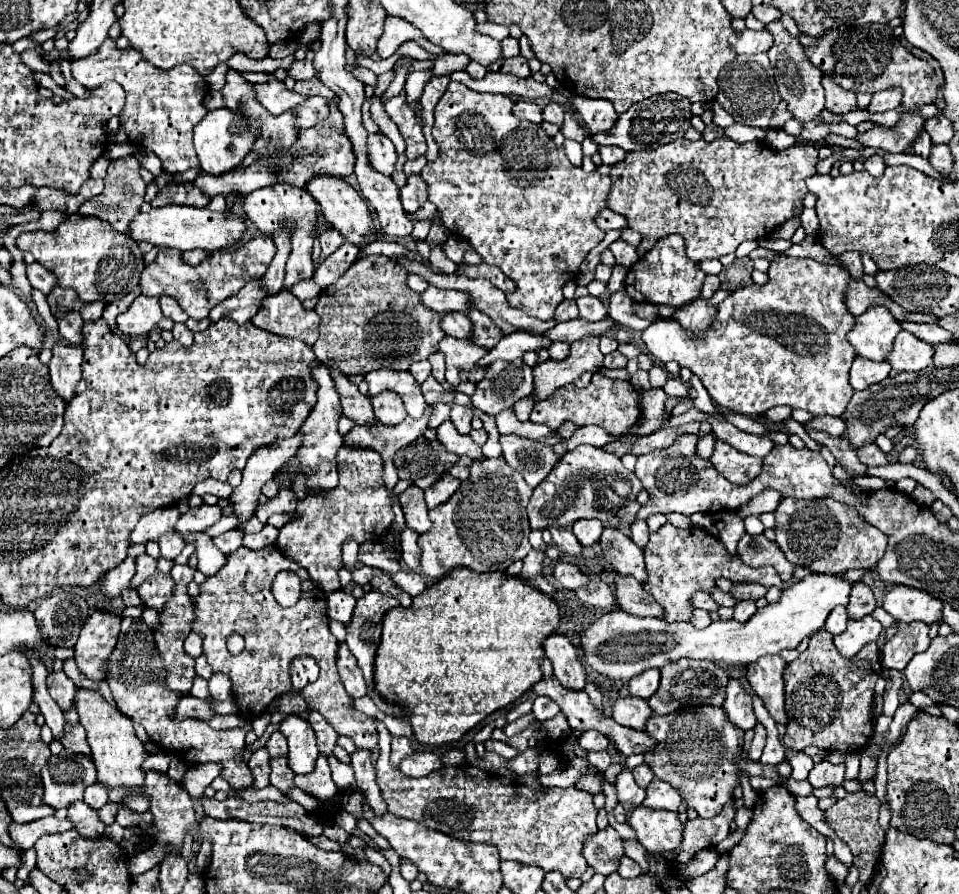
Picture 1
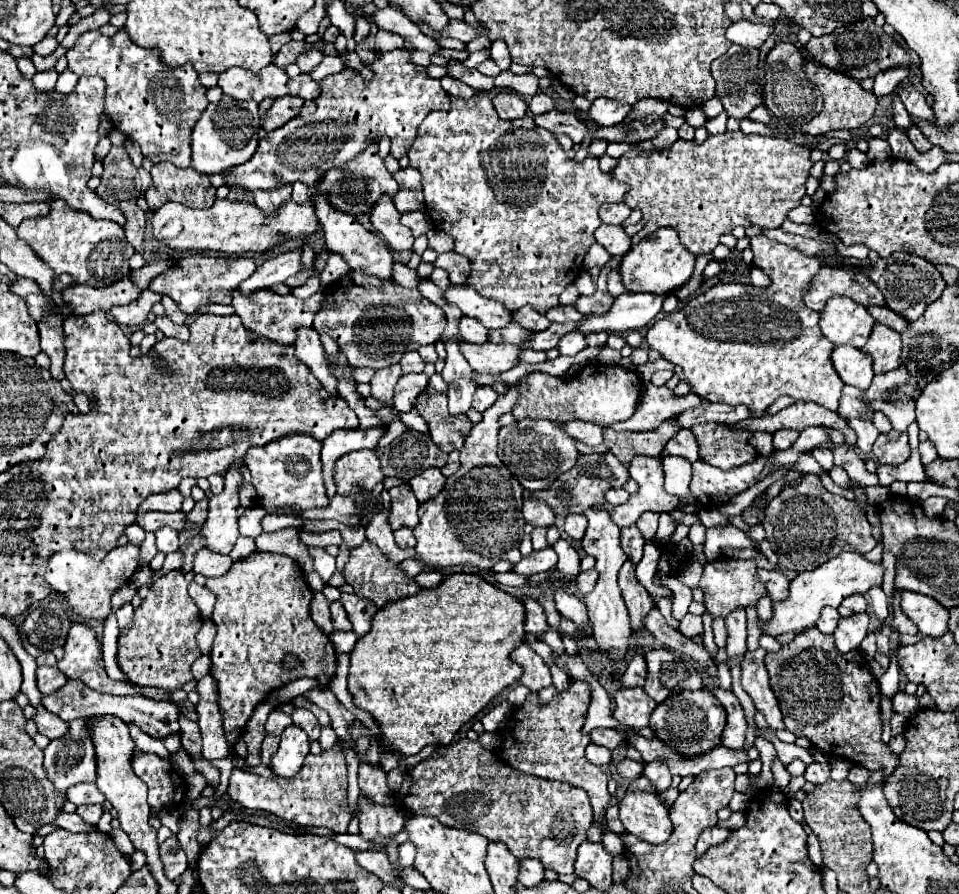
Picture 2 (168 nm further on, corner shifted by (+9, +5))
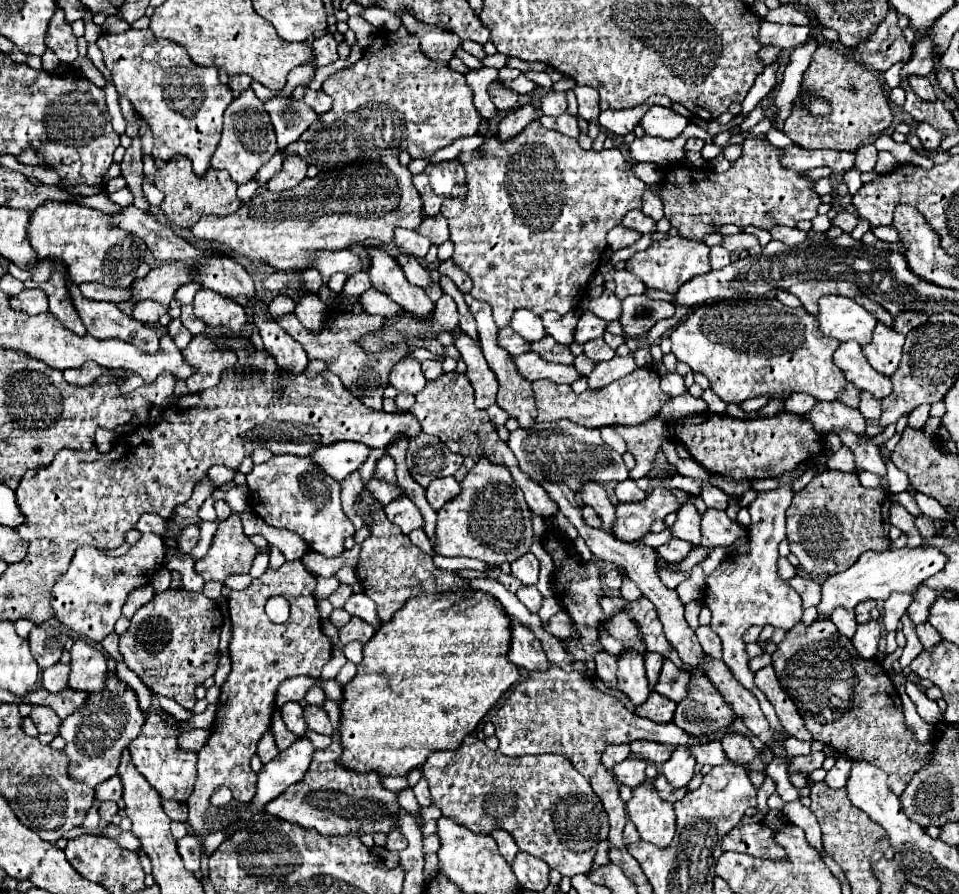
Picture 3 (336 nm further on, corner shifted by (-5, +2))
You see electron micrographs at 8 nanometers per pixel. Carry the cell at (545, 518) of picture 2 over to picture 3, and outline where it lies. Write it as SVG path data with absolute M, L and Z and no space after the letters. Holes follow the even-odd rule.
M449 372L449 374L441 374L437 380L427 382L423 392L419 392L415 396L415 404L413 404L413 408L409 412L413 416L417 416L423 432L439 436L439 440L451 452L461 454L461 456L471 456L473 460L479 460L479 456L487 456L493 464L509 468L515 484L523 490L525 502L529 504L529 508L535 514L551 516L551 514L557 512L557 508L555 508L555 504L551 504L551 498L547 496L547 492L543 492L543 488L519 468L511 448L505 442L499 440L499 436L495 432L495 426L487 420L487 412L475 408L475 404L473 404L473 386L471 386L469 378L465 374Z

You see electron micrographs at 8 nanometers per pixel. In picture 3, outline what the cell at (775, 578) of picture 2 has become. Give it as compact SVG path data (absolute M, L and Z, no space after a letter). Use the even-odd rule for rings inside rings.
M795 576L793 580L787 580L803 598L803 608L809 606L817 606L821 602L821 580L813 580L813 578L803 578L803 576Z

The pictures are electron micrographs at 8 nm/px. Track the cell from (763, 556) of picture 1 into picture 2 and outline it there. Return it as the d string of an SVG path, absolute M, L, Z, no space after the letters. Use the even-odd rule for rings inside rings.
M727 525L727 527L707 529L707 539L705 539L705 545L703 545L703 553L705 553L707 561L713 561L715 557L719 557L725 547L745 549L745 547L755 547L755 545L747 537L747 533L737 529L737 527Z

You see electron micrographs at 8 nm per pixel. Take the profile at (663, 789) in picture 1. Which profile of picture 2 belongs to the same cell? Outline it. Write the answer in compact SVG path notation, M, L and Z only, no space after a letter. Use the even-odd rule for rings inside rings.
M659 761L647 763L645 769L643 769L643 775L655 785L657 793L663 793L671 785L671 773L669 773L669 769L665 765L661 765Z

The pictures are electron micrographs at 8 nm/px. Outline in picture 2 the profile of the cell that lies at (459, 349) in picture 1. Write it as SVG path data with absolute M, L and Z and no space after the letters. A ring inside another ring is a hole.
M461 343L459 345L463 357L477 373L503 373L517 365L519 349L517 345L495 345L495 343Z

